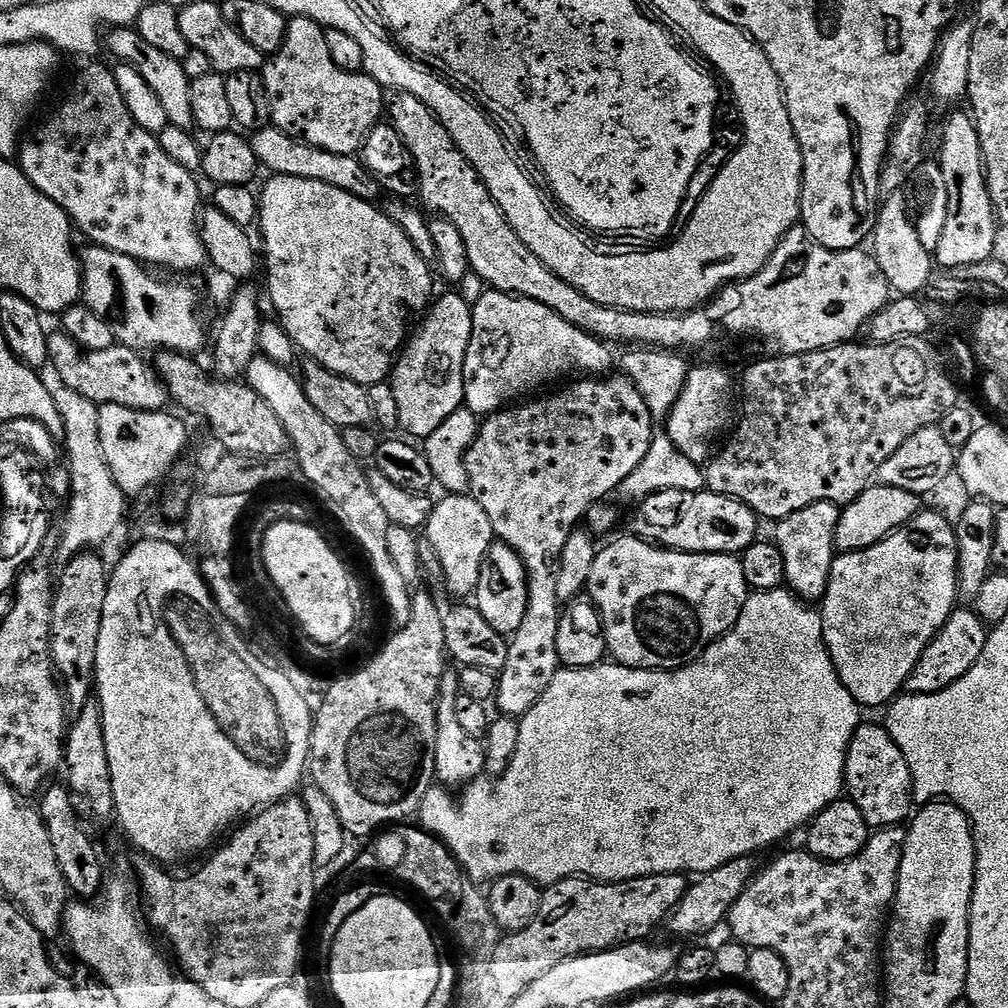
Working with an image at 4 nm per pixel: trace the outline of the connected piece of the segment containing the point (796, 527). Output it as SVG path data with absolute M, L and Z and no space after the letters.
M824 501L796 511L775 525L774 538L786 562L787 587L803 601L818 602L827 595L832 563L836 557L836 528L841 515L839 505Z

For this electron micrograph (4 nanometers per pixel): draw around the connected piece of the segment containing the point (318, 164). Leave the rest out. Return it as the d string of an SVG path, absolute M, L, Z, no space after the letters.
M275 126L263 128L262 131L251 137L251 141L256 157L259 158L261 165L267 171L269 168L269 173L278 176L317 180L323 184L341 188L343 192L348 192L359 200L379 201L381 181L373 176L371 170L364 164L363 159L356 156L334 154L321 148L311 148L309 144L301 142L297 137L286 135Z

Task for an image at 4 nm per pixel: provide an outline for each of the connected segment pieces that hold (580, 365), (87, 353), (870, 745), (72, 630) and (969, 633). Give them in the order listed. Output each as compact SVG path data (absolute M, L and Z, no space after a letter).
M487 290L478 299L476 304L472 305L472 341L468 347L468 366L467 371L470 375L466 380L466 408L469 412L476 413L477 417L487 418L494 412L500 411L501 408L527 397L535 388L540 388L547 382L551 376L564 376L567 372L580 372L576 374L604 374L609 371L608 367L612 364L612 352L607 343L597 340L595 336L589 336L583 327L566 322L553 308L547 308L545 304L540 304L536 300L528 300L525 296L517 296L510 292L498 292Z
M57 330L48 336L48 358L51 367L56 367L56 372L60 375L59 383L63 387L82 394L97 406L117 404L143 412L167 409L170 397L164 381L160 379L160 373L140 356L143 355L137 349L125 348L119 342L106 350L92 350L63 330Z
M861 723L848 745L848 762L844 765L846 796L862 810L870 826L900 824L914 812L911 768L904 751L892 740L883 723Z
M81 550L71 557L72 561L64 568L64 573L59 573L58 587L54 592L54 600L56 596L56 604L54 603L54 615L52 617L52 663L57 669L63 670L65 668L68 671L68 676L72 679L72 692L70 688L70 696L73 701L84 700L88 696L88 687L93 687L94 673L96 670L96 647L98 646L98 638L100 637L100 631L102 630L102 616L104 614L104 607L106 606L106 594L110 587L110 568L109 565L104 565L104 560L99 556L99 551L96 550Z
M960 606L940 628L940 633L926 646L924 653L918 658L914 670L908 676L906 685L911 695L930 695L946 690L954 682L958 682L982 658L982 650L986 650L986 642L990 628L971 607Z

